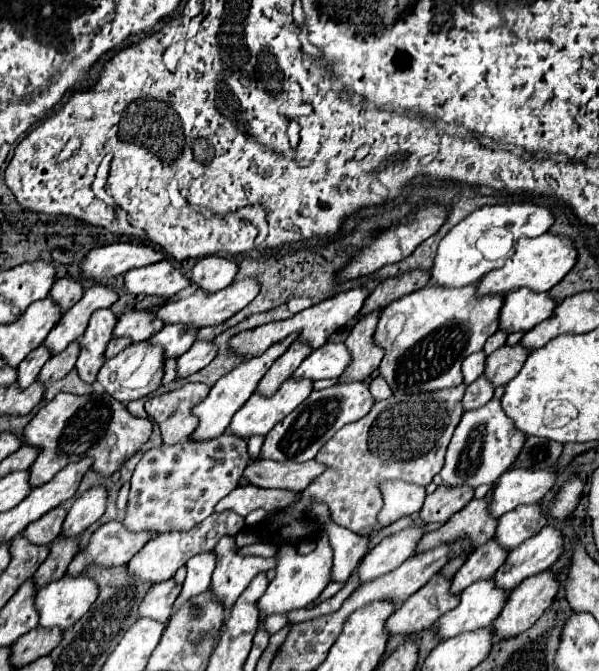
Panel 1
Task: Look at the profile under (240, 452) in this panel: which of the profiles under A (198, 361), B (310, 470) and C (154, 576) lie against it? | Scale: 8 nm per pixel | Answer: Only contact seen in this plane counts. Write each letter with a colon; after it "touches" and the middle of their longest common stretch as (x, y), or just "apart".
A: apart
B: touches (245, 468)
C: touches (184, 530)

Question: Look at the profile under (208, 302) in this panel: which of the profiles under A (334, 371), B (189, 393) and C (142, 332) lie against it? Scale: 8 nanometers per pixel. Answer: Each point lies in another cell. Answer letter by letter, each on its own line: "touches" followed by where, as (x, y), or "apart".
A: apart
B: apart
C: touches (158, 317)

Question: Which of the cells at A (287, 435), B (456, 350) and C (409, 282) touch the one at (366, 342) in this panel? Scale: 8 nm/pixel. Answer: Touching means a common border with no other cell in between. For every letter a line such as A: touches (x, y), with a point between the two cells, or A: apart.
A: touches (350, 382)
B: touches (374, 341)
C: touches (368, 314)

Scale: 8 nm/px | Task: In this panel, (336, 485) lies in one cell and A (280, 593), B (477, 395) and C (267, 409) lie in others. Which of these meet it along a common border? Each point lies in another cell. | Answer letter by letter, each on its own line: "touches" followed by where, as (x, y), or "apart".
A: touches (287, 544)
B: touches (462, 399)
C: apart

